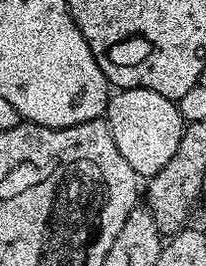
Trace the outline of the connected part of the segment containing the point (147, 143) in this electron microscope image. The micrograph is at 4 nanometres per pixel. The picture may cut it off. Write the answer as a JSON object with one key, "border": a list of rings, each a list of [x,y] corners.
{"border":[[[143,88],[115,91],[106,108],[105,119],[116,148],[140,178],[154,176],[171,161],[186,125],[175,101]]]}

